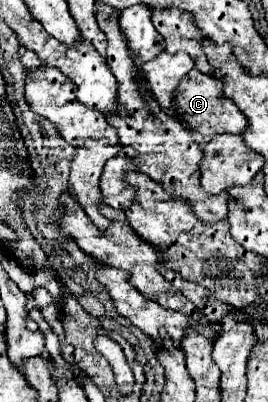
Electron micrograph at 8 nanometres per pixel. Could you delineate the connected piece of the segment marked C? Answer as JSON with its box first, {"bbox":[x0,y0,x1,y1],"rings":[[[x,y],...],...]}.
{"bbox":[172,69,246,135],"rings":[[[192,69],[180,81],[180,85],[172,97],[172,107],[174,107],[176,117],[180,121],[184,121],[184,125],[190,131],[196,131],[200,135],[242,133],[246,129],[246,117],[240,113],[240,109],[236,109],[236,105],[232,105],[232,101],[228,101],[222,95],[222,83],[212,75],[200,73],[198,69]]]}

